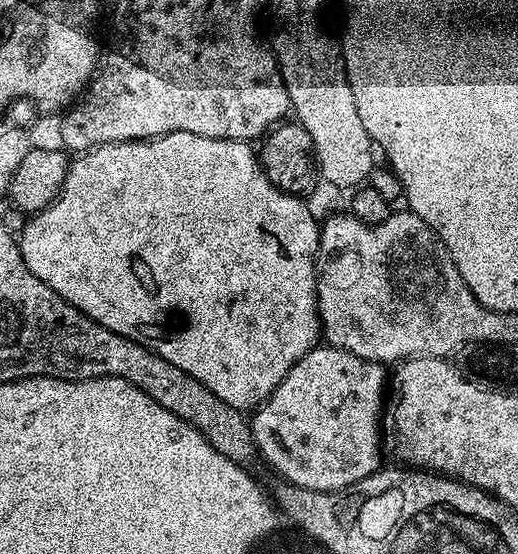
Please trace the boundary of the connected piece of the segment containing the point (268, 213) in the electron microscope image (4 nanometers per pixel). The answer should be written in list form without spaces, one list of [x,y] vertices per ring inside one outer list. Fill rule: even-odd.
[[[175,131],[162,137],[150,137],[148,141],[97,145],[70,160],[67,179],[57,198],[40,213],[32,214],[19,233],[23,263],[27,263],[31,275],[43,279],[51,291],[74,305],[80,313],[86,313],[95,323],[115,331],[115,335],[123,335],[147,347],[155,355],[167,359],[167,363],[175,363],[179,371],[191,375],[191,379],[199,379],[207,391],[215,391],[223,403],[242,411],[252,411],[263,404],[287,371],[291,371],[303,355],[318,348],[322,336],[321,317],[317,313],[317,248],[321,242],[321,226],[308,209],[310,206],[298,194],[284,193],[270,183],[265,166],[255,151],[253,154],[253,148],[248,141],[211,139],[191,135],[191,131]]]

